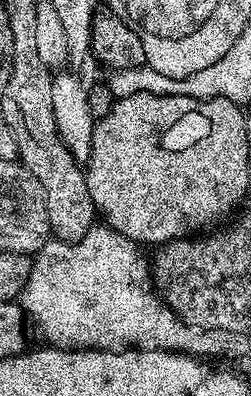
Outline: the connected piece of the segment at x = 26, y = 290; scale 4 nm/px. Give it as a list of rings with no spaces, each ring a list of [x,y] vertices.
[[[94,226],[83,234],[81,240],[58,240],[56,238],[46,239],[44,246],[32,257],[33,265],[31,274],[23,286],[19,297],[19,304],[23,309],[26,317],[35,327],[41,331],[42,341],[48,342],[54,348],[72,348],[74,346],[83,348],[106,348],[108,352],[116,352],[123,348],[158,348],[164,352],[187,352],[198,358],[213,358],[225,348],[226,333],[217,330],[205,330],[196,328],[179,319],[172,310],[165,305],[165,301],[155,291],[154,281],[151,279],[151,268],[145,265],[145,260],[141,257],[142,249],[134,240],[128,240],[123,234],[113,231],[108,226]]]

